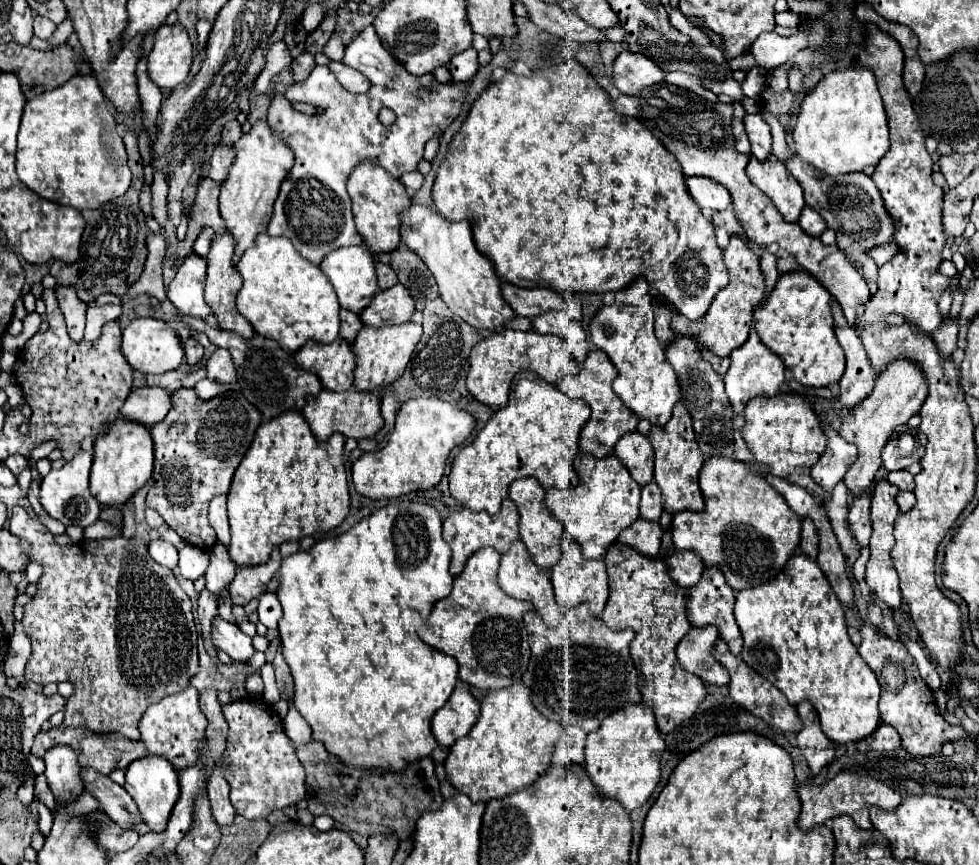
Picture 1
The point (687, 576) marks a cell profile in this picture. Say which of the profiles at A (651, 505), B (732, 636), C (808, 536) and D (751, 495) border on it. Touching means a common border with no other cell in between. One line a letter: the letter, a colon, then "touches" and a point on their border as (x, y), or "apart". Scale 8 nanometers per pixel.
A: apart
B: touches (699, 580)
C: apart
D: touches (694, 552)

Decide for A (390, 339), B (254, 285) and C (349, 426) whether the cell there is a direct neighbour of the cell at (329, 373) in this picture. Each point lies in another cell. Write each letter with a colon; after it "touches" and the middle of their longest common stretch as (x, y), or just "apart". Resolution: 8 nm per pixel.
A: touches (355, 366)
B: touches (317, 341)
C: touches (337, 390)

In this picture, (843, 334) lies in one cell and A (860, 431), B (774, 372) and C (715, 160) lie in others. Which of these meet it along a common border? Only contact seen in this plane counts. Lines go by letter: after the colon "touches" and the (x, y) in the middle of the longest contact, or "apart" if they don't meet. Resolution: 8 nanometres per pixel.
A: touches (866, 397)
B: apart
C: touches (843, 314)

